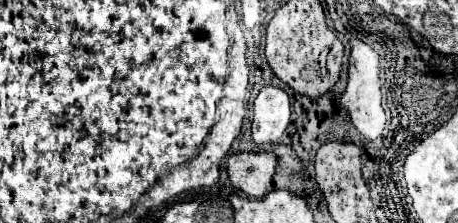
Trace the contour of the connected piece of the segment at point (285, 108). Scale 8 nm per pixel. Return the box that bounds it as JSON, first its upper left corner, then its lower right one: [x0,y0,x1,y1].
[251,85,289,149]

